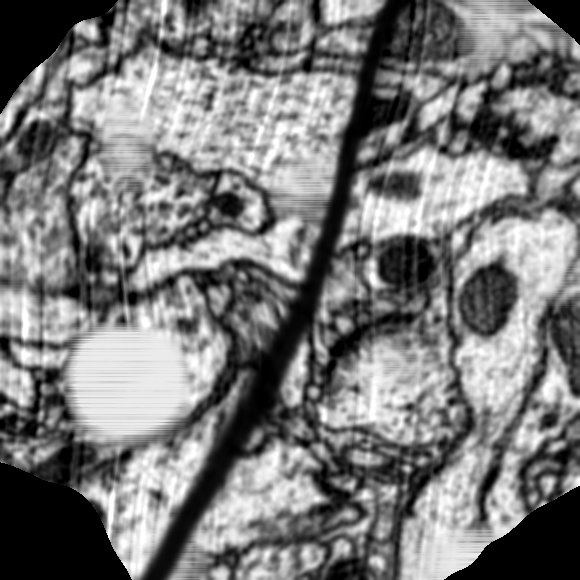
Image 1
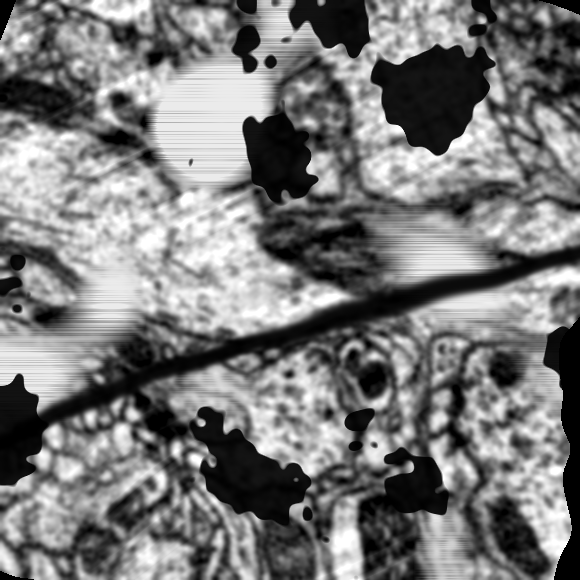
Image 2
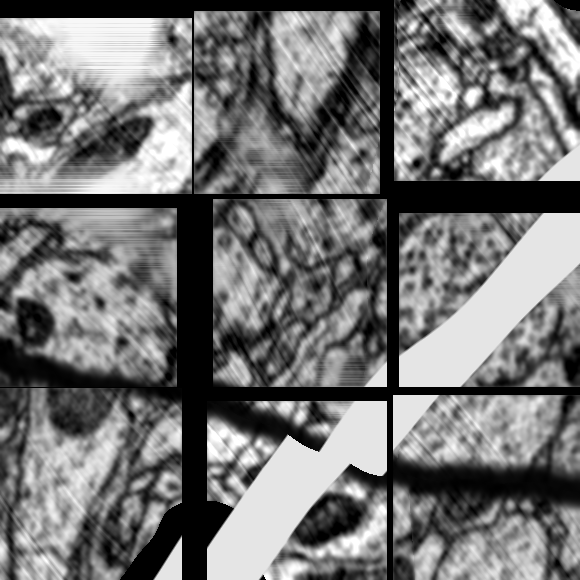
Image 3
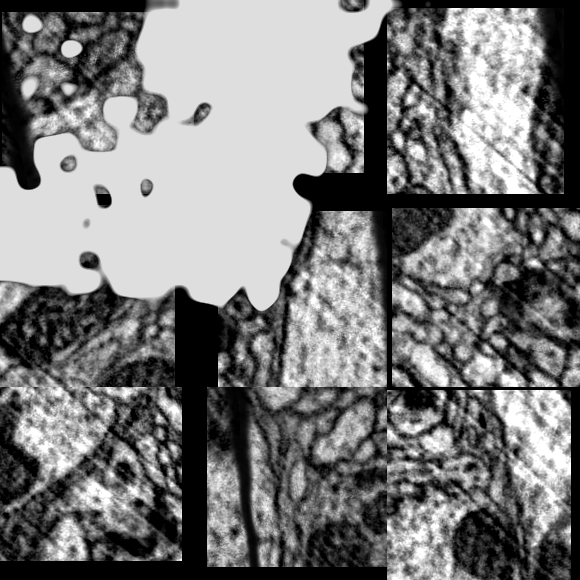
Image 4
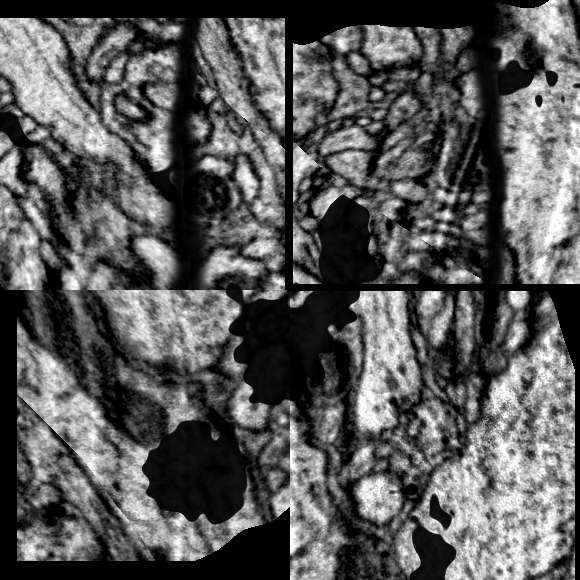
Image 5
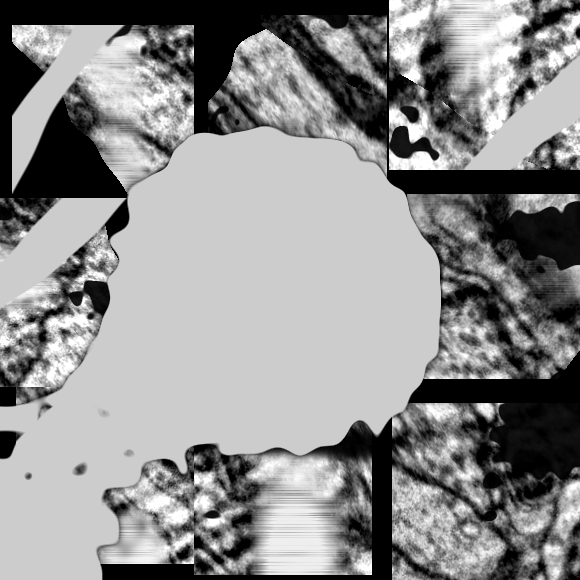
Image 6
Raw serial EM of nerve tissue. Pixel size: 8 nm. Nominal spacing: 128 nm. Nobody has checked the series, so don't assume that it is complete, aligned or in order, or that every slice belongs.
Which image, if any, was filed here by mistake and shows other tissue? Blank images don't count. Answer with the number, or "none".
none

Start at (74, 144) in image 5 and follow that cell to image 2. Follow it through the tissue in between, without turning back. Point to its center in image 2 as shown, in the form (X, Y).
(132, 511)

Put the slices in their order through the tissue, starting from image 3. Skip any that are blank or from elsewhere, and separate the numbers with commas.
3, 1, 6, 5, 2, 4

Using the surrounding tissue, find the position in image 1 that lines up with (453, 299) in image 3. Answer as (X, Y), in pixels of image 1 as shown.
(143, 182)

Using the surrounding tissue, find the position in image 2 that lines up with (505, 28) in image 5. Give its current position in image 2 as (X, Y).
(45, 193)

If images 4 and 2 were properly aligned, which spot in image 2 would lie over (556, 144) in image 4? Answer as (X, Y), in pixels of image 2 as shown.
(364, 276)

